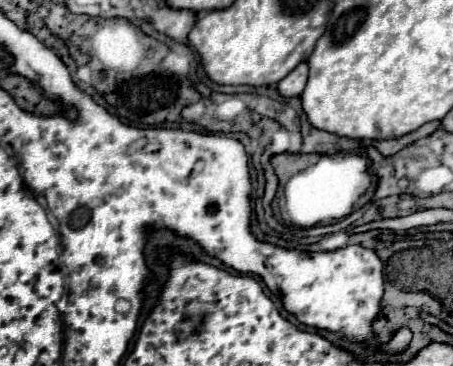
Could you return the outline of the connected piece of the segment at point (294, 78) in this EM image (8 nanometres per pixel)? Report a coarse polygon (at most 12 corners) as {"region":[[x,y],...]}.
{"region":[[302,62],[278,82],[280,96],[300,96],[308,66]]}

